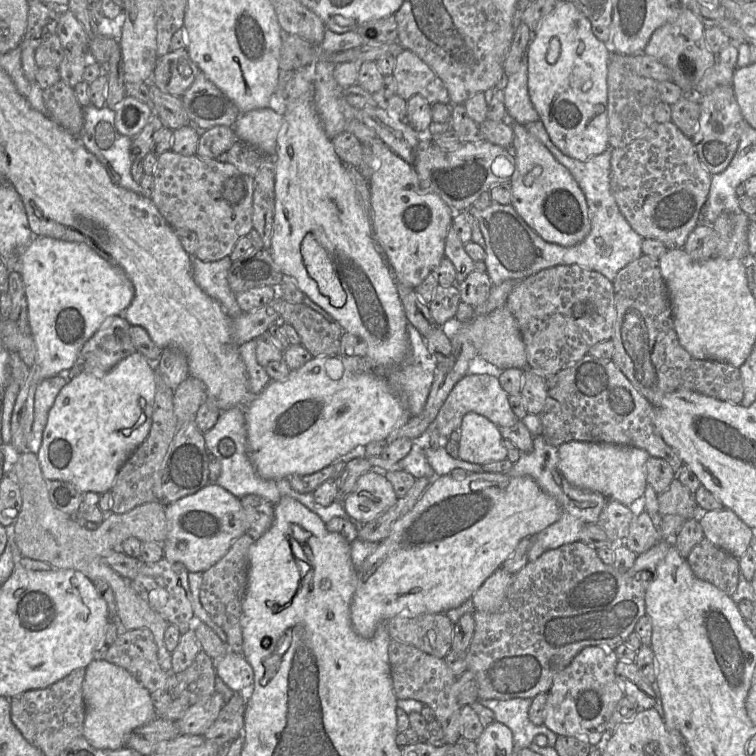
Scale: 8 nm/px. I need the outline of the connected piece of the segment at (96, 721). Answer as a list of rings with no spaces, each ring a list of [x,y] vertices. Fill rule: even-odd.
[[[94,659],[87,666],[82,691],[86,708],[83,737],[96,749],[121,749],[134,729],[158,717],[150,692],[127,670],[104,659]]]

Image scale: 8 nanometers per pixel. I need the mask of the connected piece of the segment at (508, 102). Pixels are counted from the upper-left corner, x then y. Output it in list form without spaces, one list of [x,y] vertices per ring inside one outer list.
[[[526,54],[517,72],[505,77],[500,88],[504,91],[506,113],[518,124],[526,125],[539,120],[528,93],[528,63]]]

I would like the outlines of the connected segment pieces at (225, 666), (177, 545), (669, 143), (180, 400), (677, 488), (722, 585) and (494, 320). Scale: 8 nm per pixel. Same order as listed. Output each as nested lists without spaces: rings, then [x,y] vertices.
[[[228,651],[220,660],[215,661],[216,675],[234,692],[242,692],[254,682],[252,666],[241,654]]]
[[[209,483],[198,492],[165,506],[167,537],[162,544],[164,558],[182,563],[188,572],[205,572],[229,550],[233,541],[245,533],[245,513],[239,498],[216,483]]]
[[[671,121],[664,123],[655,122],[650,126],[649,129],[644,132],[641,137],[635,139],[630,144],[622,148],[612,149],[610,187],[612,195],[615,198],[616,204],[620,212],[625,217],[631,228],[642,238],[652,238],[660,240],[667,249],[683,249],[687,236],[695,228],[695,226],[700,223],[700,210],[707,199],[710,185],[711,175],[700,162],[691,138],[685,136]]]
[[[188,375],[174,391],[174,413],[180,424],[195,419],[201,404],[207,399],[205,384],[198,378]]]
[[[674,478],[667,490],[658,494],[658,506],[661,516],[680,515],[688,520],[693,517],[697,503],[694,494]]]
[[[705,537],[690,551],[687,559],[693,574],[731,596],[738,584],[739,560]]]
[[[506,305],[487,315],[473,317],[469,322],[469,338],[477,356],[501,370],[508,368],[525,370],[528,367],[525,345],[518,324]]]

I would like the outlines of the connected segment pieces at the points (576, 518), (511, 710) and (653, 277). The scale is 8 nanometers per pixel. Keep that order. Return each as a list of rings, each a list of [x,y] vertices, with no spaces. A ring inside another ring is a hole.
[[[540,434],[533,437],[533,450],[521,453],[519,460],[507,473],[509,476],[529,476],[548,495],[553,497],[560,507],[559,519],[544,530],[535,534],[528,551],[528,561],[535,561],[544,552],[562,545],[579,541],[579,535],[585,524],[596,524],[607,498],[598,492],[572,486],[559,471],[558,448],[546,442]]]
[[[478,699],[478,702],[494,713],[495,721],[503,723],[512,731],[514,751],[529,747],[538,734],[547,737],[547,746],[555,746],[558,735],[544,723],[535,725],[529,719],[528,712],[532,699]]]
[[[642,254],[619,270],[612,283],[616,317],[611,360],[653,407],[658,406],[666,394],[677,390],[690,390],[732,404],[741,402],[743,385],[737,367],[721,361],[696,359],[679,343],[658,259]]]

